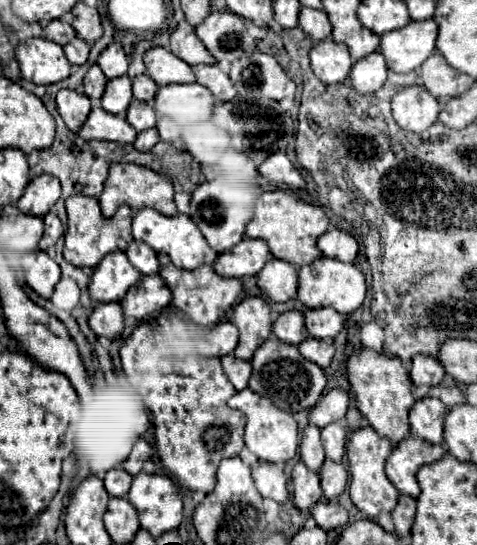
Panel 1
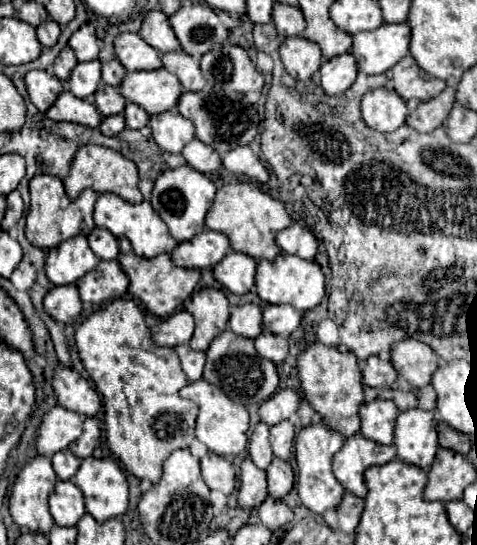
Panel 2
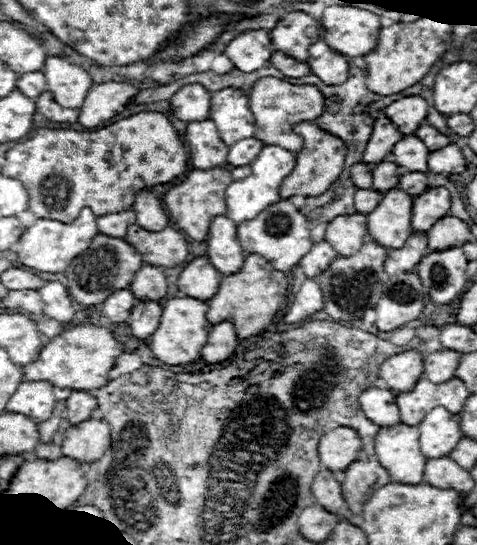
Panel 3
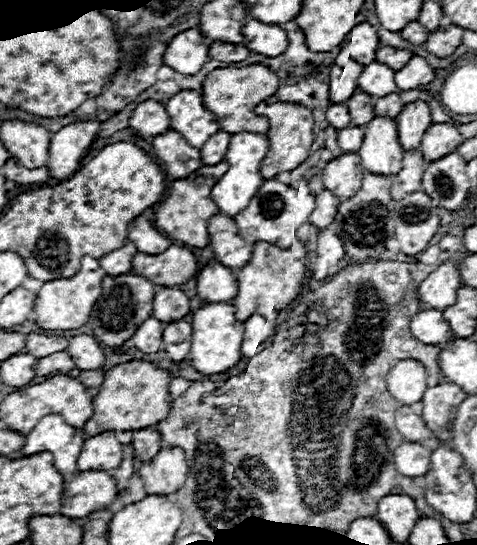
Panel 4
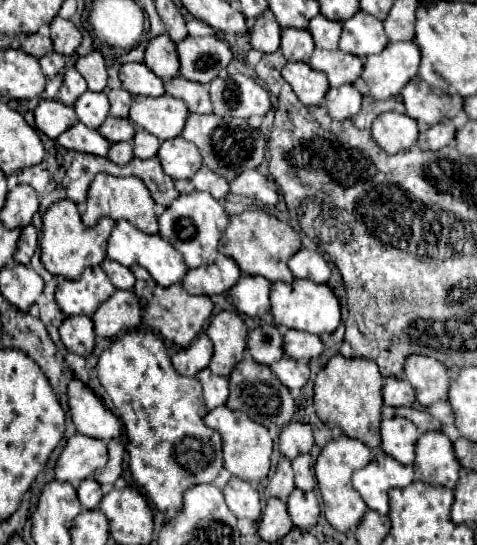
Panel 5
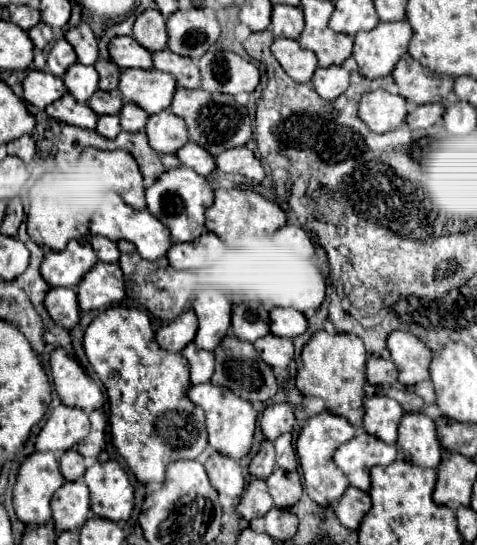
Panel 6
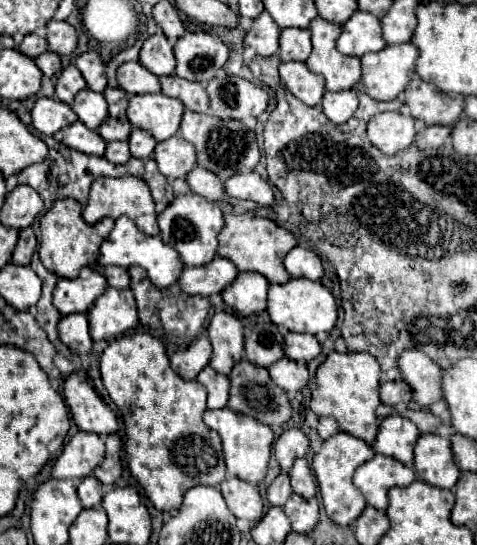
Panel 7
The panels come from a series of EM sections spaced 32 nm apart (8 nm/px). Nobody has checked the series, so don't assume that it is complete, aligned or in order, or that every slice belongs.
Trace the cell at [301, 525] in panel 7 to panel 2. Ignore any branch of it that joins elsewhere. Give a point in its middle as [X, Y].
[281, 475]

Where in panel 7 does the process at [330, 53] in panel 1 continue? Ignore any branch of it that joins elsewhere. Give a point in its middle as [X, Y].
[310, 87]

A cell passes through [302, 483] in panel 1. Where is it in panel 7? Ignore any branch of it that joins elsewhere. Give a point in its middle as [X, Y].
[276, 526]

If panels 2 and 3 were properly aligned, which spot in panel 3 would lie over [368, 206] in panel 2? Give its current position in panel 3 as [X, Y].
[245, 420]

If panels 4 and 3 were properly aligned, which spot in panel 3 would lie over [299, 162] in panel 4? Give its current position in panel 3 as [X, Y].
[318, 191]

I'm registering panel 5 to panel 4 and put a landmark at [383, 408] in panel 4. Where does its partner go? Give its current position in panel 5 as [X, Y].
[418, 159]

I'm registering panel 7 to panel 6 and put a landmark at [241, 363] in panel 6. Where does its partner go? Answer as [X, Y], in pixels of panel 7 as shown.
[257, 387]

